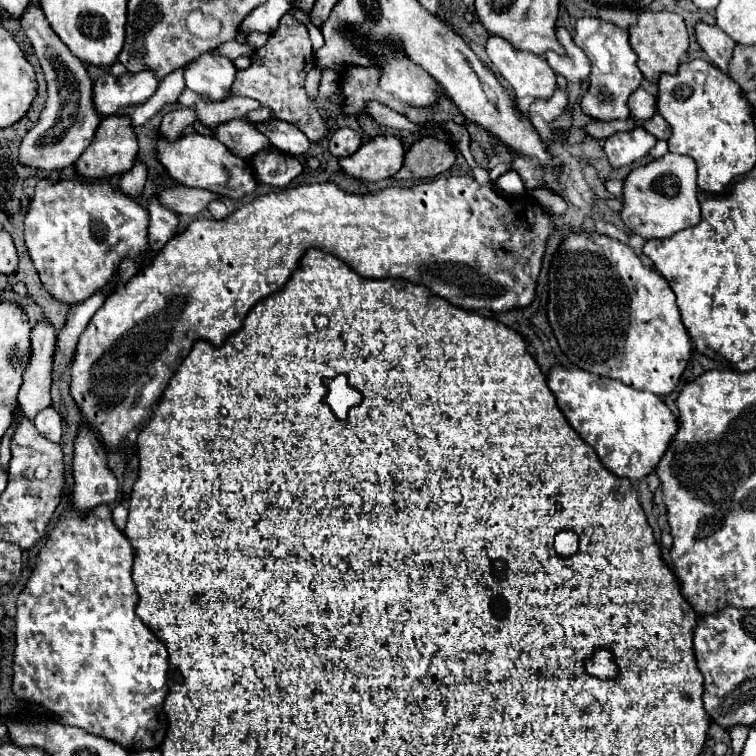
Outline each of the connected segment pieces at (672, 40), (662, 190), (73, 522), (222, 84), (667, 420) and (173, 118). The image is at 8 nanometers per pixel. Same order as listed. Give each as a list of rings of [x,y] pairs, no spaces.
[[[642,12],[636,18],[636,24],[632,24],[628,28],[630,34],[630,46],[638,56],[638,68],[644,74],[644,78],[650,84],[656,84],[660,74],[676,74],[680,58],[686,54],[688,50],[688,34],[686,34],[686,26],[682,16],[674,14],[674,12]]]
[[[668,152],[666,156],[652,160],[646,166],[630,170],[624,180],[620,218],[632,234],[642,236],[644,240],[670,238],[672,234],[700,222],[700,206],[696,194],[696,162],[690,156]]]
[[[100,506],[94,508],[86,520],[80,520],[76,510],[64,512],[58,526],[50,532],[46,546],[36,558],[36,568],[26,584],[26,588],[18,596],[18,612],[16,612],[16,652],[14,652],[14,676],[12,676],[12,688],[18,698],[22,700],[40,700],[48,710],[56,712],[60,716],[62,724],[84,728],[86,732],[92,732],[96,736],[104,736],[112,742],[118,742],[120,746],[128,750],[146,750],[146,748],[158,748],[166,736],[166,714],[164,714],[164,700],[168,696],[168,678],[170,678],[170,664],[168,664],[168,652],[166,646],[150,632],[150,628],[138,618],[136,604],[138,604],[138,592],[132,582],[132,562],[134,552],[128,542],[128,538],[114,526],[110,508]]]
[[[202,54],[196,62],[186,66],[184,78],[186,78],[186,88],[190,88],[202,98],[218,102],[230,96],[234,74],[236,68],[232,60],[214,54]]]
[[[552,366],[546,378],[568,424],[596,450],[610,472],[630,480],[654,472],[668,442],[676,434],[676,418],[660,396],[628,388],[618,380],[596,376],[580,368]]]
[[[176,108],[176,110],[170,110],[162,124],[160,124],[160,136],[164,140],[178,140],[184,132],[186,126],[190,126],[192,122],[196,120],[196,112],[194,108]]]

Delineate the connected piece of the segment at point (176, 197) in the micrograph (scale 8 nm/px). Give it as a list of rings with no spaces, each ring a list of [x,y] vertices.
[[[186,186],[168,188],[160,194],[160,202],[166,208],[170,208],[178,214],[190,214],[190,216],[196,216],[198,212],[202,212],[214,200],[222,200],[222,196],[208,192],[208,190],[186,188]]]

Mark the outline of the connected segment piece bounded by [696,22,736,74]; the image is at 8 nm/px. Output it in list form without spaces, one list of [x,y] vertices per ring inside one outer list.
[[[704,22],[696,24],[696,42],[700,44],[700,48],[708,54],[708,58],[712,60],[712,64],[728,74],[728,64],[732,58],[732,50],[734,50],[734,40],[728,40],[726,32],[720,32],[720,28],[716,26],[708,26]]]

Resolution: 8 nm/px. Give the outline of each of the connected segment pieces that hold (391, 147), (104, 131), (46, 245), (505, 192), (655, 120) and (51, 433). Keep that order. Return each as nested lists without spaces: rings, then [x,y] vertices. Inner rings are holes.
[[[380,134],[360,146],[360,150],[348,158],[338,158],[338,164],[344,174],[376,182],[390,178],[398,172],[404,160],[404,146],[392,134]]]
[[[108,116],[98,126],[90,146],[82,152],[82,156],[76,160],[74,168],[84,178],[108,178],[112,174],[124,174],[134,166],[138,154],[138,138],[132,128],[130,116]]]
[[[40,178],[34,186],[34,196],[30,198],[28,212],[24,218],[24,240],[28,246],[28,254],[34,262],[34,268],[44,282],[44,288],[66,304],[82,302],[90,298],[96,290],[104,288],[108,280],[116,276],[116,266],[126,256],[140,256],[148,250],[148,212],[124,196],[118,188],[114,188],[108,180],[58,180]]]
[[[508,170],[504,172],[496,182],[496,188],[502,196],[508,196],[508,198],[520,198],[524,194],[524,182],[522,178],[518,176],[518,172],[514,170]]]
[[[660,114],[652,116],[652,120],[642,122],[642,126],[644,126],[646,132],[650,132],[652,136],[656,136],[658,140],[668,140],[670,138],[670,126],[668,126],[668,122]]]
[[[52,406],[44,408],[42,412],[36,414],[34,418],[34,426],[38,428],[40,434],[44,434],[48,440],[52,442],[60,442],[60,434],[62,434],[62,428],[60,428],[60,416],[56,414],[56,410]]]

